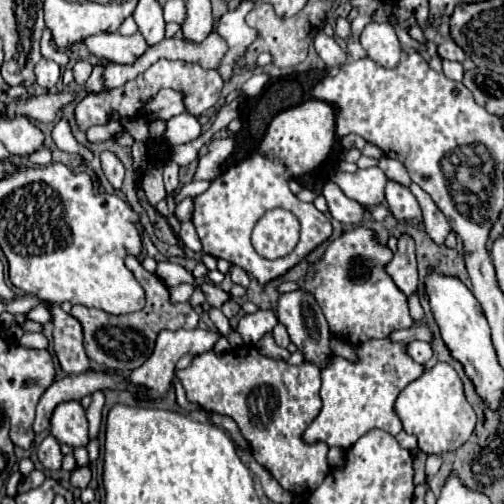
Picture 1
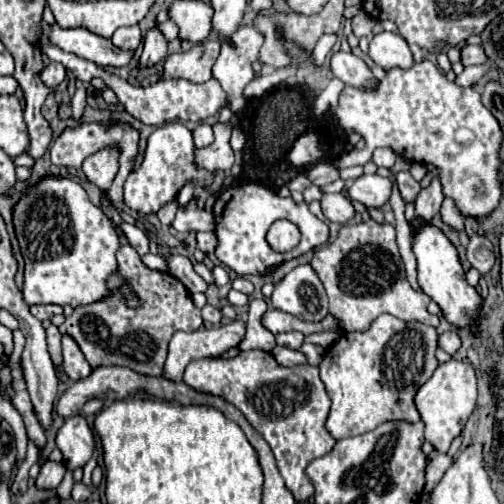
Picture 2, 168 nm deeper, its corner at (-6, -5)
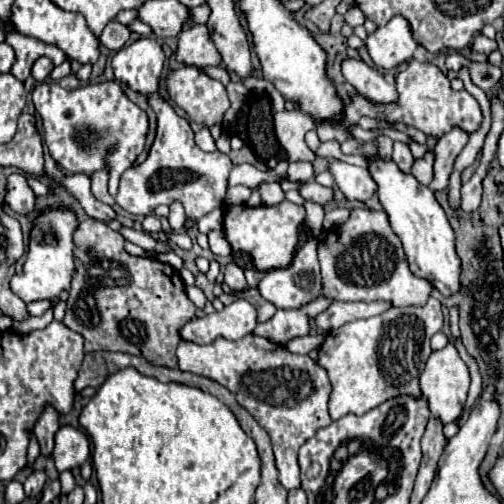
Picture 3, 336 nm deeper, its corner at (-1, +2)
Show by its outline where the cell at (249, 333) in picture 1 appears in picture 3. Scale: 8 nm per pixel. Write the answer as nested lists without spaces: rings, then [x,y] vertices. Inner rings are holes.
[[[379,300],[379,302],[333,302],[323,314],[317,316],[317,328],[323,332],[331,332],[351,320],[357,318],[371,318],[377,314],[383,314],[389,310],[391,304]]]

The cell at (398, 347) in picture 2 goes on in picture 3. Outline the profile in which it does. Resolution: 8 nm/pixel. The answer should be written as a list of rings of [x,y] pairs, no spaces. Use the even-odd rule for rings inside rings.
[[[429,298],[425,306],[407,306],[407,308],[391,308],[379,316],[367,318],[367,320],[353,320],[343,324],[337,330],[331,330],[319,348],[319,364],[327,370],[329,380],[333,384],[333,392],[329,398],[329,414],[333,420],[345,416],[345,414],[365,414],[371,408],[377,408],[389,398],[395,398],[399,394],[419,396],[419,370],[425,368],[427,358],[431,356],[429,340],[435,332],[439,332],[443,326],[443,314],[441,304],[435,298]]]

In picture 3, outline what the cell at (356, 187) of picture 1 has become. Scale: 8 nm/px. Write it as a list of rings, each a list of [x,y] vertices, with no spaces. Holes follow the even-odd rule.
[[[333,160],[329,164],[329,172],[333,174],[339,190],[345,194],[349,202],[365,202],[377,190],[377,184],[369,176],[367,168],[351,166],[341,160]]]

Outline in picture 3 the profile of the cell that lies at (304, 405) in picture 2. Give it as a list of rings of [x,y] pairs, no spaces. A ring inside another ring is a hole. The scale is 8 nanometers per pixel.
[[[247,334],[237,342],[231,342],[223,336],[219,336],[211,344],[181,340],[177,346],[177,358],[179,370],[211,378],[235,394],[237,402],[271,436],[279,482],[287,490],[299,488],[301,480],[297,454],[291,452],[297,452],[303,442],[313,438],[317,428],[331,424],[331,416],[327,410],[331,382],[325,368],[321,368],[309,356],[293,354],[285,346],[255,334]]]

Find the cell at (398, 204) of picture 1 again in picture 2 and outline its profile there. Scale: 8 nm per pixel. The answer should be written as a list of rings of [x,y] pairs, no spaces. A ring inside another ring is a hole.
[[[402,171],[396,175],[396,185],[398,185],[398,191],[406,205],[416,201],[416,195],[420,193],[420,185],[416,179],[412,179],[412,175],[408,171]]]

